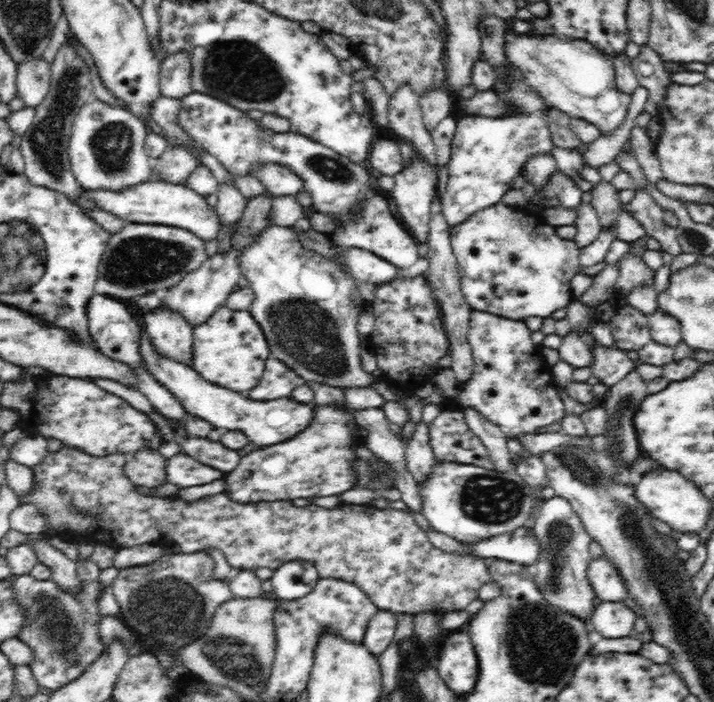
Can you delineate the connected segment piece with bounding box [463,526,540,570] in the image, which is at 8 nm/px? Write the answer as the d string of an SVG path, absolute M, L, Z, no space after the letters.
M520 527L514 532L499 534L484 541L463 543L470 555L482 559L499 559L518 565L526 565L531 570L538 563L540 545L534 537L532 527Z

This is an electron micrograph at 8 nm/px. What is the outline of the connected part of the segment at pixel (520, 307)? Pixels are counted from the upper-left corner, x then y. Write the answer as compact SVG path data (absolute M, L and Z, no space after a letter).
M500 201L494 206L478 210L477 214L466 218L466 222L450 229L461 291L473 310L522 321L528 316L547 318L560 308L569 308L575 300L570 290L570 280L580 272L580 249L574 240L557 236L554 227L536 224L532 220L534 215L524 216L524 212L516 212Z

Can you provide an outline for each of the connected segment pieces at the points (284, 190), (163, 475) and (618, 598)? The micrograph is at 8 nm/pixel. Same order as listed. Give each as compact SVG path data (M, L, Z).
M264 164L254 170L258 180L265 186L268 193L274 196L298 194L304 191L304 181L295 172L282 164Z
M142 449L128 457L125 474L137 486L156 488L167 483L166 462L156 450Z
M604 555L590 562L587 577L599 602L624 603L624 600L628 600L628 589L620 576L617 569Z

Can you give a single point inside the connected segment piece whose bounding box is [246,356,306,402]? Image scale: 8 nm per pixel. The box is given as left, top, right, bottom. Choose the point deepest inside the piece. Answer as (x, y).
(278, 380)

